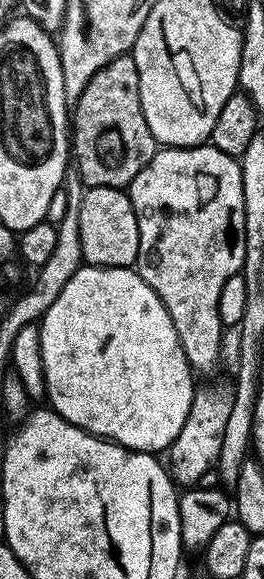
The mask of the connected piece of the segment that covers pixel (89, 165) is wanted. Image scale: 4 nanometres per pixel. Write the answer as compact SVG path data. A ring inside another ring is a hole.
M131 54L120 55L105 65L100 72L94 73L92 80L82 90L82 95L70 111L70 155L74 168L80 174L85 188L118 187L127 188L134 177L153 159L157 153L156 138L142 117L142 101L138 93L138 69Z

